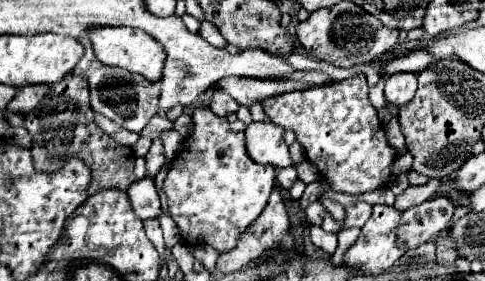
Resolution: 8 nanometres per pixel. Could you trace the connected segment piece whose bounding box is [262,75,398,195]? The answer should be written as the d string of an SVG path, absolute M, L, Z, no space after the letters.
M356 75L344 81L336 81L326 87L314 87L308 91L282 93L262 103L272 123L296 133L296 141L304 147L306 157L314 163L320 177L332 187L332 191L358 195L358 193L372 193L392 183L394 179L392 165L398 159L398 151L388 143L384 127L376 115L376 109L368 101L368 81L364 75Z

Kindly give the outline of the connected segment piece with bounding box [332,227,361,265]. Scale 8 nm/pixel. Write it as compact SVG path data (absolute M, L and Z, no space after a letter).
M351 227L341 230L338 234L338 247L335 253L332 255L332 263L334 265L341 265L343 257L346 252L356 241L361 233L361 229L357 227Z

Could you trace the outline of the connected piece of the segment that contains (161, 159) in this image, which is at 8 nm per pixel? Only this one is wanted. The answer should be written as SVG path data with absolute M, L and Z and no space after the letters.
M153 140L150 151L146 155L146 169L148 169L150 177L156 177L156 173L160 171L160 167L166 162L163 148L161 140Z

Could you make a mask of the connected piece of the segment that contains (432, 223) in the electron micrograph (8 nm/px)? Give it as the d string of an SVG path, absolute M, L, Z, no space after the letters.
M434 197L422 205L410 207L402 213L402 223L398 225L398 237L410 247L418 247L440 231L450 227L454 215L454 203L448 197Z

